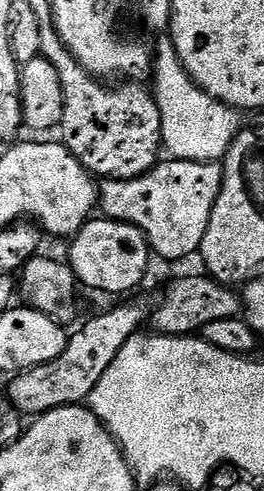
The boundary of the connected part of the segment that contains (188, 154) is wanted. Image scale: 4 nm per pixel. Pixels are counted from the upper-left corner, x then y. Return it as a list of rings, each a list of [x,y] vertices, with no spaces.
[[[160,40],[156,43],[156,52],[152,59],[152,72],[150,75],[151,82],[153,81],[154,85],[154,97],[156,99],[156,103],[158,104],[158,112],[160,113],[160,119],[162,120],[162,132],[160,133],[160,137],[162,139],[162,146],[165,151],[168,150],[173,159],[182,161],[182,162],[215,162],[219,163],[221,159],[223,159],[224,155],[228,153],[228,149],[232,147],[232,141],[236,138],[237,134],[240,133],[242,129],[242,123],[240,123],[241,115],[237,113],[237,111],[233,110],[231,106],[227,106],[226,104],[222,104],[218,99],[211,98],[201,86],[192,79],[192,77],[186,72],[186,68],[182,64],[182,60],[176,54],[176,50],[172,46],[171,41],[168,40]]]

